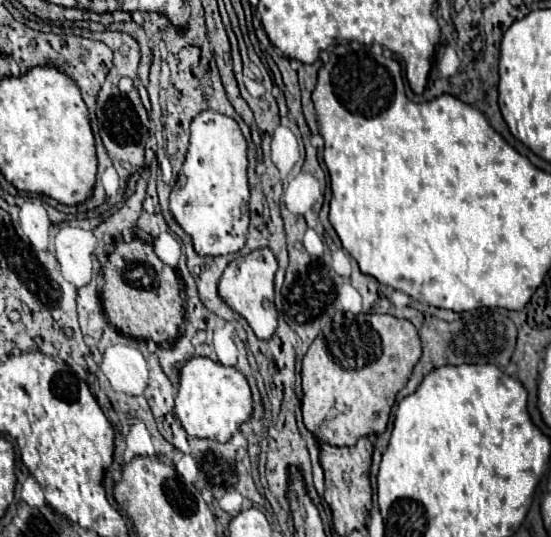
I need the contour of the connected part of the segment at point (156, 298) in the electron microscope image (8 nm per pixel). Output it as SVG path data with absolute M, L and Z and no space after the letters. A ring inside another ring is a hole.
M139 239L131 243L117 243L107 265L103 267L103 279L105 285L101 289L101 303L105 315L123 335L155 341L157 345L173 341L179 335L179 325L183 323L183 299L179 293L177 273L157 257L149 243ZM137 273L139 289L133 285L137 283Z

